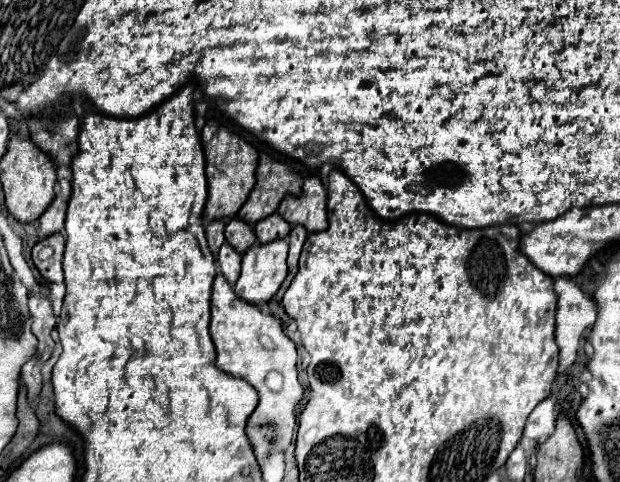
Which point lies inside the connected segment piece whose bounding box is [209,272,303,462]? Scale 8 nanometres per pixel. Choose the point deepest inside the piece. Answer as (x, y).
(252, 345)

